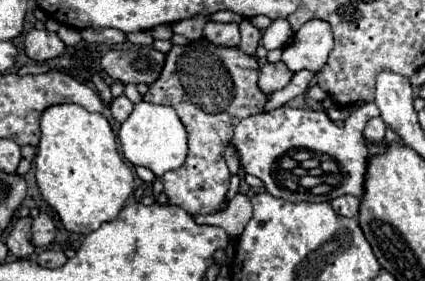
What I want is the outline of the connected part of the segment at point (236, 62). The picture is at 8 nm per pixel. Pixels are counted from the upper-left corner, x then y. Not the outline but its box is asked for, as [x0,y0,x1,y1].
[143,41,267,215]

